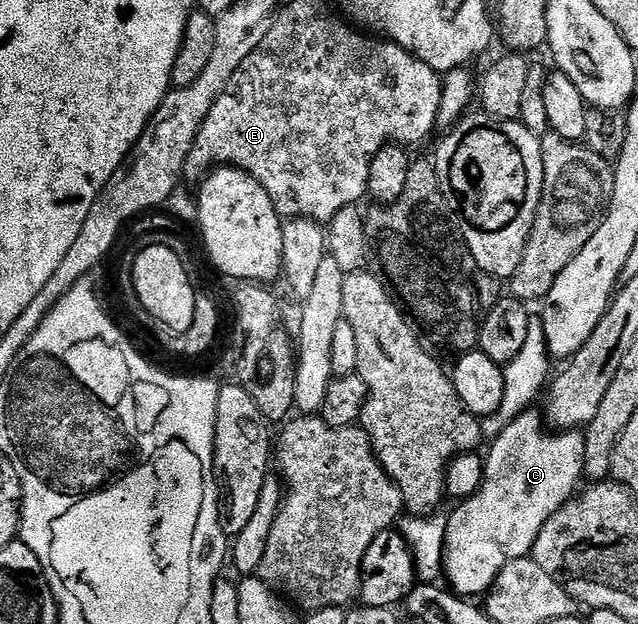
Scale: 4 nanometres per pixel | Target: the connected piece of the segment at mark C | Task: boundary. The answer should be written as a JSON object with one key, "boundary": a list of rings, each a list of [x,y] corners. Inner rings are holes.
{"boundary":[[[525,410],[500,434],[493,436],[491,443],[494,444],[490,447],[490,459],[488,457],[485,460],[482,485],[473,496],[461,500],[456,506],[458,508],[448,515],[444,579],[456,595],[485,596],[493,587],[496,577],[502,572],[506,563],[525,559],[531,554],[541,529],[565,503],[575,498],[579,490],[578,482],[583,482],[585,434],[578,429],[562,429],[557,433],[553,430],[546,431],[547,424],[543,416],[538,416],[535,411]]]}

